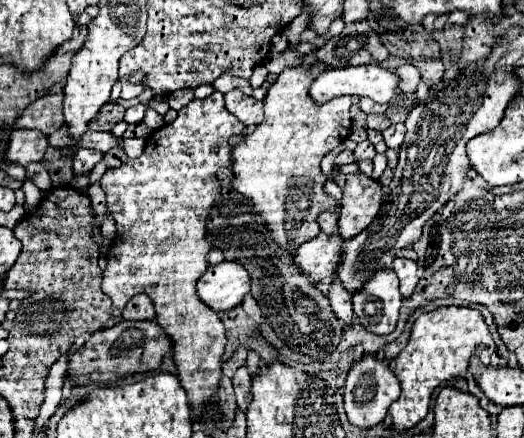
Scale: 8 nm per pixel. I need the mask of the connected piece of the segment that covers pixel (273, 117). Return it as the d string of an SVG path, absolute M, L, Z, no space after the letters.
M314 64L310 70L306 70L304 66L286 68L268 90L268 96L264 100L264 122L258 124L252 134L248 134L238 146L232 148L232 162L234 162L232 188L244 194L252 202L252 212L260 216L258 218L260 224L264 224L272 232L272 240L276 240L276 244L280 244L284 252L296 252L300 244L320 234L318 216L322 212L340 210L340 204L324 192L326 176L320 170L320 162L330 150L334 150L340 142L348 138L350 128L352 128L352 120L348 114L352 100L350 96L340 96L326 104L312 102L308 88L314 82L314 78L324 70L328 68L322 64Z

